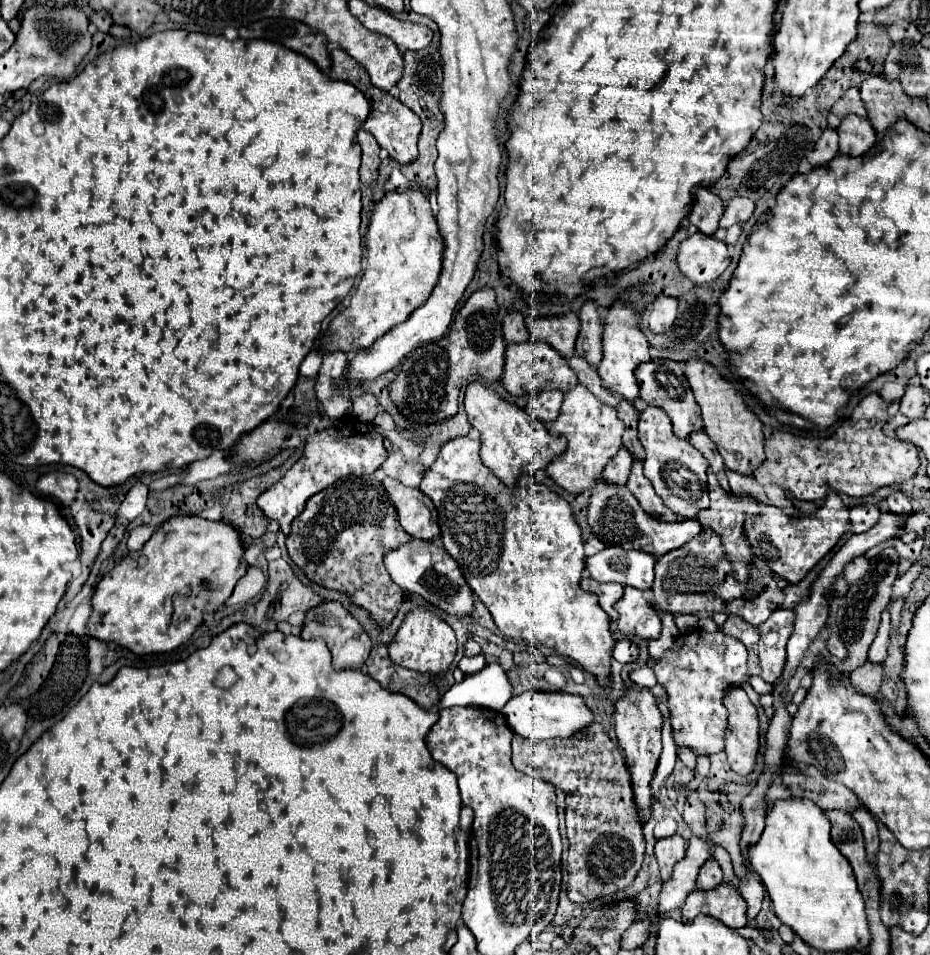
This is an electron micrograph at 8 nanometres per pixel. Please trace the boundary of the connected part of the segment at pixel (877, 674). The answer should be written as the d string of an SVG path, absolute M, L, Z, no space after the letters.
M865 662L865 666L861 666L859 670L855 670L849 676L851 684L855 686L855 690L859 690L865 696L875 696L879 686L881 686L881 664L871 664Z

